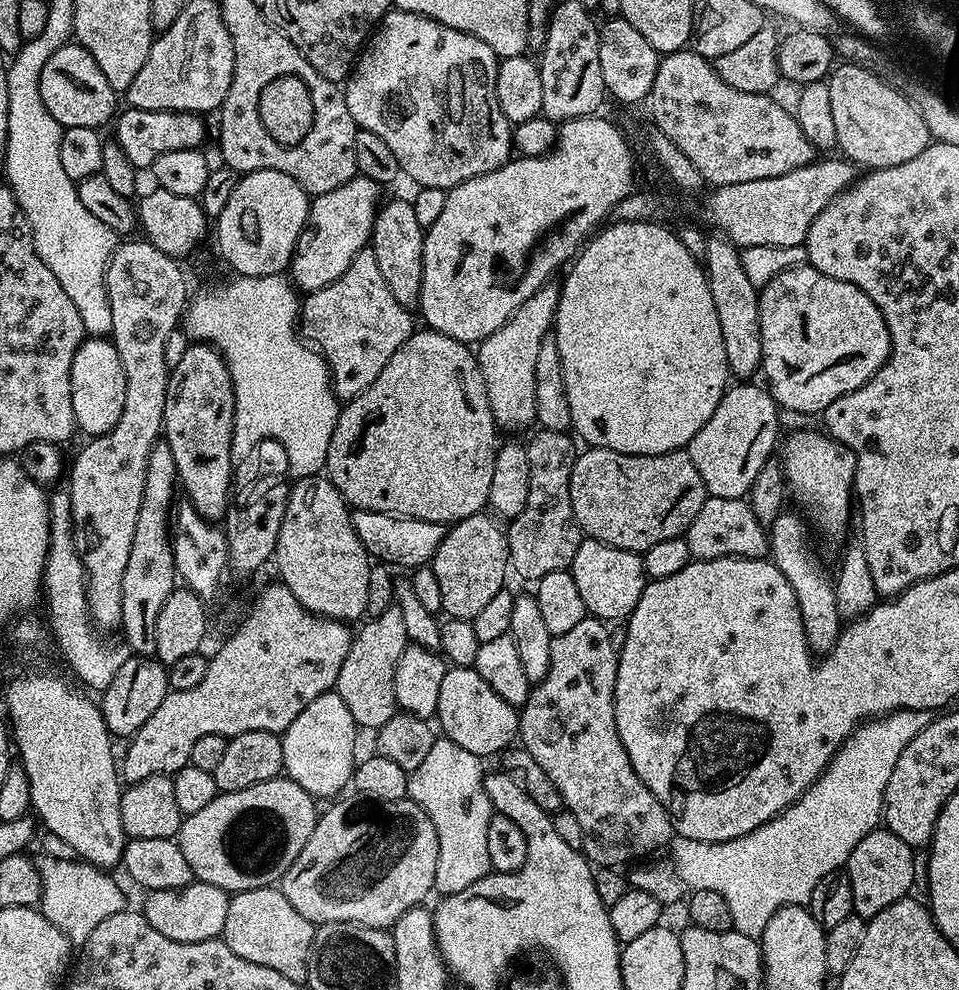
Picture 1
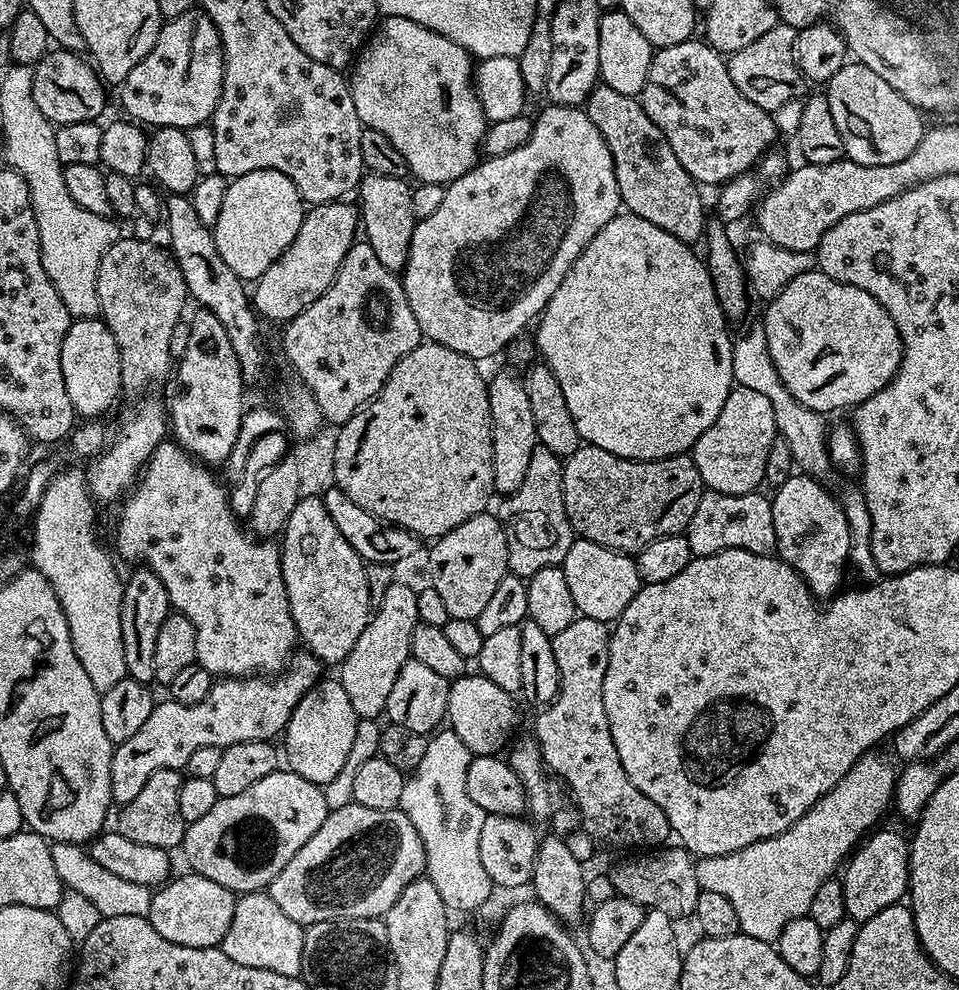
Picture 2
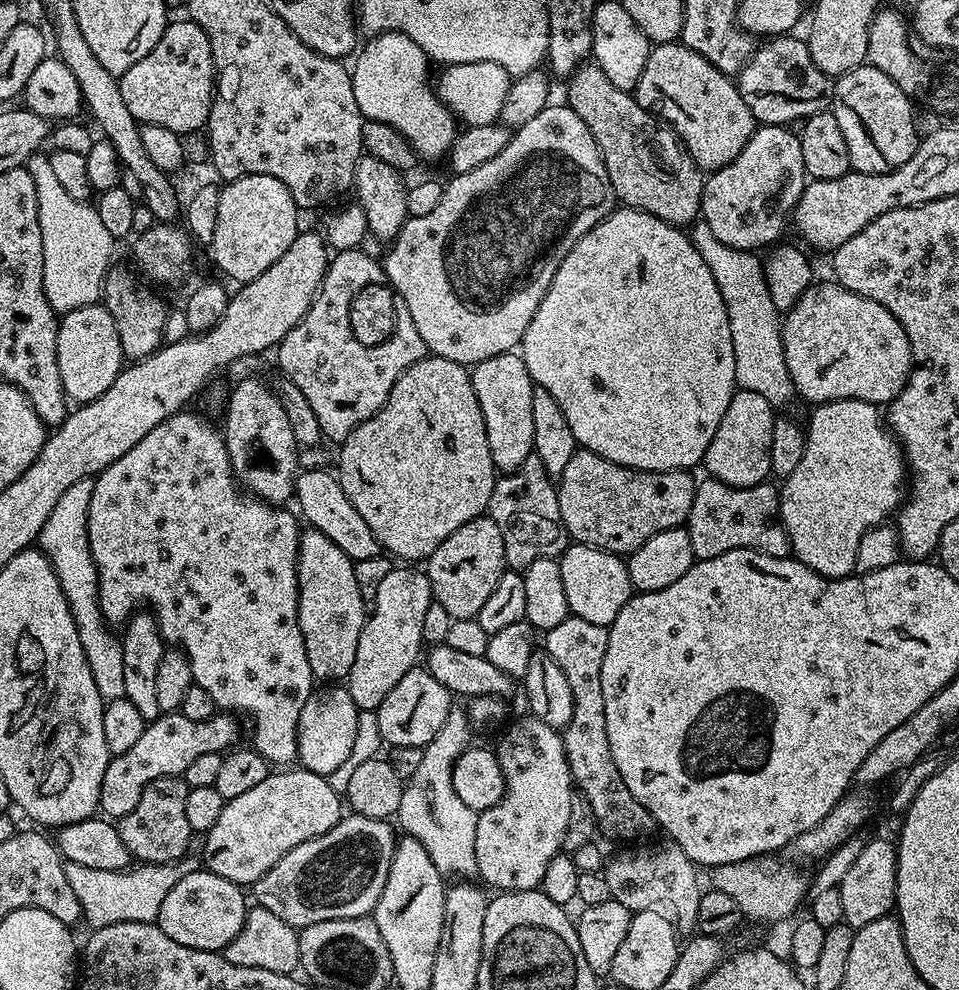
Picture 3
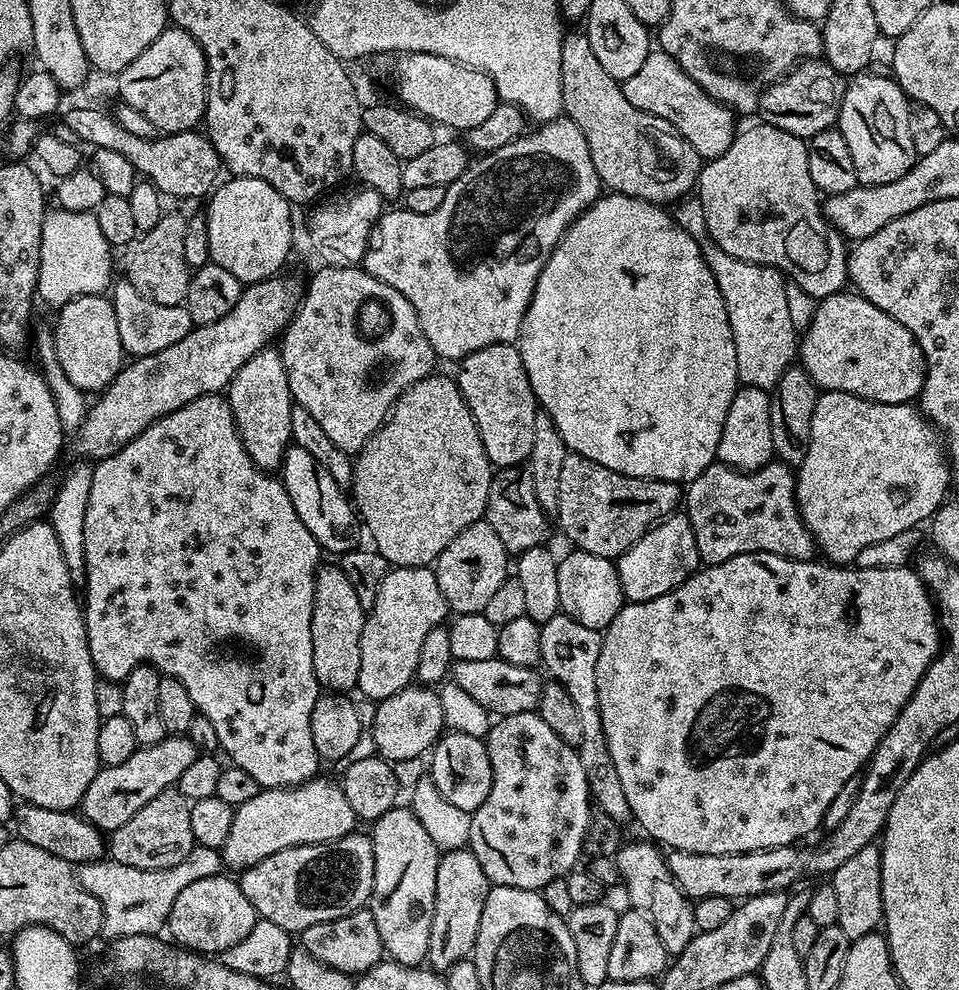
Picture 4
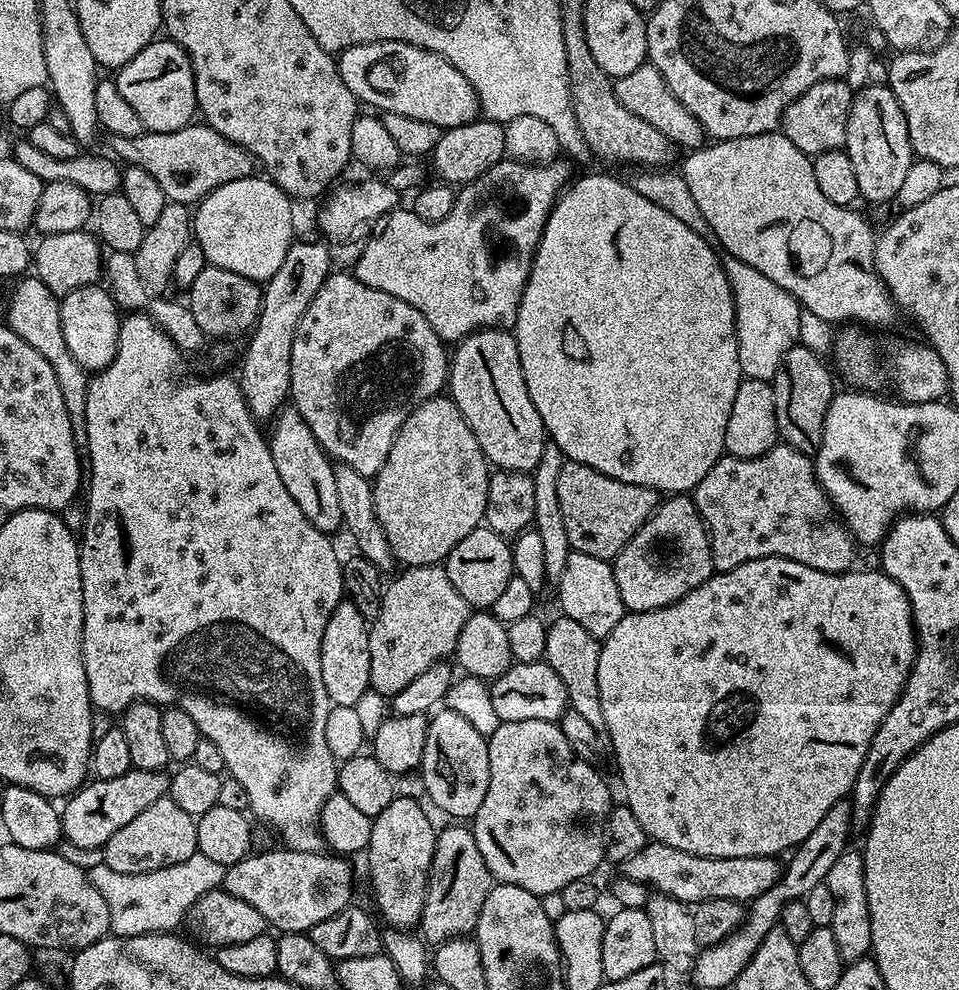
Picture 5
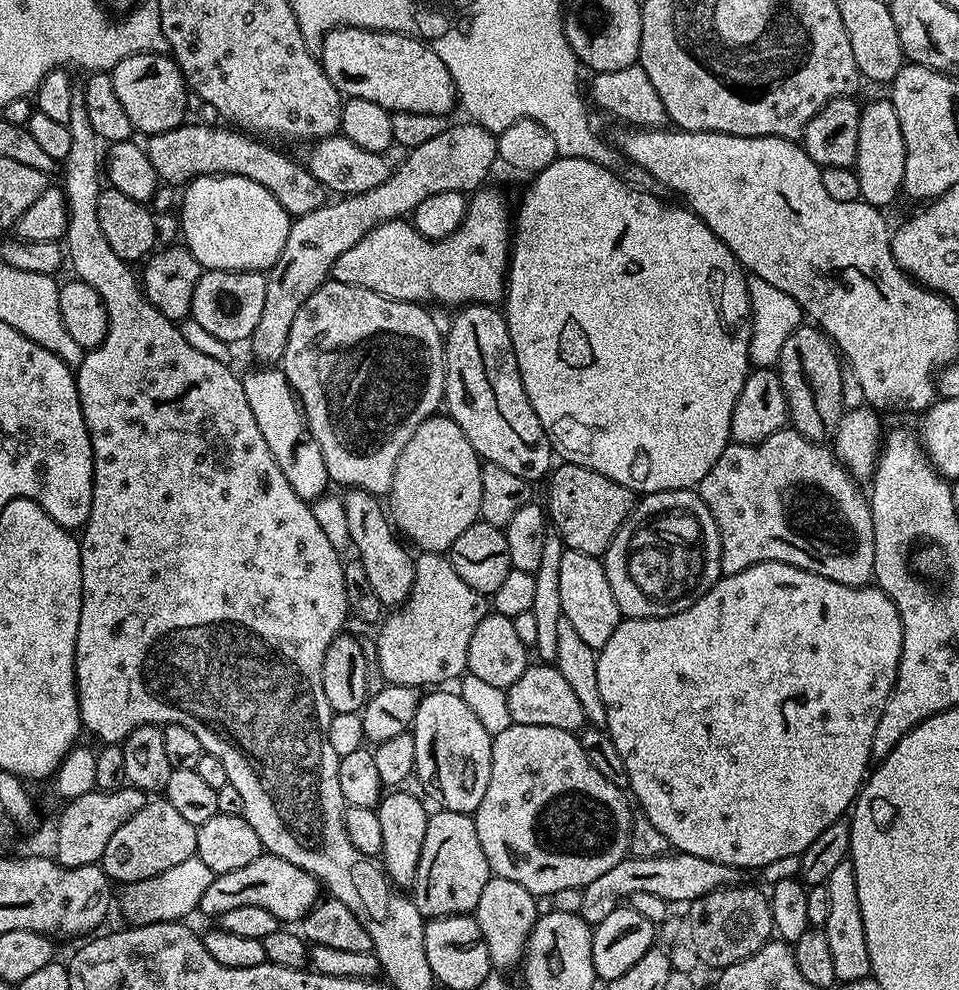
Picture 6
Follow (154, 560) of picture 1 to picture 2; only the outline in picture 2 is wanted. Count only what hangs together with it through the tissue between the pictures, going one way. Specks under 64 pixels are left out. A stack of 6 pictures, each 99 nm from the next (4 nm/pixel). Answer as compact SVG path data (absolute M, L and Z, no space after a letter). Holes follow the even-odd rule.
M140 566L135 569L137 572L132 577L125 579L124 597L121 606L122 645L126 656L126 672L131 679L151 685L156 679L154 674L154 642L158 639L158 630L162 630L162 622L170 615L170 605L166 586L162 586L162 578L154 574L150 569Z

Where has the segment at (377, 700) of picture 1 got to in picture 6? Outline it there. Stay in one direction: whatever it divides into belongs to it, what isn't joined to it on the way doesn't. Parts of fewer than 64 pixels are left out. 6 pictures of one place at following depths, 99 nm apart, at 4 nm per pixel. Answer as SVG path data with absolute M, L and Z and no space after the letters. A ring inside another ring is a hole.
M420 552L415 557L416 569L414 570L414 586L410 590L408 599L399 605L395 610L389 611L383 617L382 623L379 625L380 633L376 636L376 656L374 652L374 664L379 668L380 673L384 675L385 681L389 684L401 684L402 686L410 686L417 690L423 689L423 684L432 684L428 686L444 686L447 680L453 682L459 681L468 670L468 651L470 650L470 638L474 635L474 629L478 626L478 622L482 622L482 618L487 616L490 611L489 601L486 599L485 593L474 590L470 586L466 586L466 582L462 582L462 578L458 578L458 570L454 570L451 559L447 555L438 552Z

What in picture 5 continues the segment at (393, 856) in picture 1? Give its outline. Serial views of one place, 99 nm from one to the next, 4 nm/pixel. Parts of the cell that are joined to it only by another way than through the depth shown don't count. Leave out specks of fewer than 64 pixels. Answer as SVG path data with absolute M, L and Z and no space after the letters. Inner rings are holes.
M276 846L273 852L249 854L237 864L227 865L224 883L225 892L234 894L234 898L242 898L242 902L250 902L258 914L262 914L265 925L272 924L277 933L307 932L318 922L326 922L326 918L334 918L338 910L349 907L352 900L352 868L345 857L340 854L329 854L327 851L299 852L293 848Z

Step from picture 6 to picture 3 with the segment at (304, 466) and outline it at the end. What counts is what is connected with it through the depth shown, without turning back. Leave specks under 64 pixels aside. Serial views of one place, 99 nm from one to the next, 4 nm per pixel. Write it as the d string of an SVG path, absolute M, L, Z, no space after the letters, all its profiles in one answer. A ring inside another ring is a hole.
M312 468L309 472L301 471L296 477L296 491L294 493L295 503L300 503L299 515L311 527L316 528L328 538L340 550L354 562L362 559L370 559L381 555L380 543L376 541L376 536L366 526L366 518L354 510L350 498L342 490L339 479L328 472L323 472L320 468Z

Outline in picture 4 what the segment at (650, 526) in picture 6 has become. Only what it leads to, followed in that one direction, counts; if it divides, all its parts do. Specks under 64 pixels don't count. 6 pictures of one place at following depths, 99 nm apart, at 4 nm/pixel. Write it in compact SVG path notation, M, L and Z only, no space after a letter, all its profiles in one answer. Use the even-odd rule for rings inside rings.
M673 514L655 524L615 561L624 599L628 602L650 602L650 598L662 598L662 594L674 590L686 582L686 578L693 576L701 564L698 542L694 542L694 530L684 514Z

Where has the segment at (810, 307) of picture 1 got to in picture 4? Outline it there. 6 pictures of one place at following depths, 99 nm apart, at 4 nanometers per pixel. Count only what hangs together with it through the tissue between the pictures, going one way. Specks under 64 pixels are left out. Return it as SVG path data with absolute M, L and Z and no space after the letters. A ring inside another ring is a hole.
M855 290L835 292L817 303L810 326L803 329L798 340L798 364L810 374L817 389L854 394L883 404L912 404L920 395L926 374L924 355L914 334Z

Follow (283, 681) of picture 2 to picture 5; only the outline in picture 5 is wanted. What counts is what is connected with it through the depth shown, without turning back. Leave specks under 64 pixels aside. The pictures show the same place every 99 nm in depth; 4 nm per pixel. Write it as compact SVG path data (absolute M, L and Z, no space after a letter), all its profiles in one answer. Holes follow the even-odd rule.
M133 768L132 771L122 774L118 778L110 778L109 780L93 779L91 782L85 783L83 787L67 797L66 803L68 805L62 808L60 822L63 828L63 839L65 841L69 840L76 848L103 849L107 840L117 830L122 830L122 826L126 826L126 822L130 822L135 816L142 814L142 810L146 810L146 806L150 806L150 802L158 802L158 798L165 796L168 790L169 777L164 775L163 771L151 772L150 770Z

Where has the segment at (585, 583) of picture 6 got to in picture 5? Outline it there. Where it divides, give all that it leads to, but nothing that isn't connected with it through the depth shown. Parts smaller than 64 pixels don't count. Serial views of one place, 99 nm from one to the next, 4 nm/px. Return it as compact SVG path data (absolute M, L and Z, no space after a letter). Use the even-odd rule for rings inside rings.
M572 552L570 558L566 558L566 570L562 570L558 591L559 611L574 618L578 626L590 630L590 634L597 638L608 636L626 614L622 594L618 594L618 582L614 578L612 564L602 558L590 558L590 554Z

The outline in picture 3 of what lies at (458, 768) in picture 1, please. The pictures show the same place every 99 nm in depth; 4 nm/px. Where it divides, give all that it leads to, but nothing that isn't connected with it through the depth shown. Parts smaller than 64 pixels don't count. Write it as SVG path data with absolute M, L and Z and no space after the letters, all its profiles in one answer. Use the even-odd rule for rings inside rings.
M454 706L442 722L442 730L434 734L434 738L424 748L424 753L414 774L404 780L404 793L398 813L399 827L409 836L413 836L422 846L426 846L426 854L430 854L430 862L438 866L441 876L445 878L472 878L477 875L476 855L474 854L474 834L478 830L477 809L466 806L462 798L458 798L454 790L454 762L458 762L468 747L473 743L474 725L468 719L463 707Z

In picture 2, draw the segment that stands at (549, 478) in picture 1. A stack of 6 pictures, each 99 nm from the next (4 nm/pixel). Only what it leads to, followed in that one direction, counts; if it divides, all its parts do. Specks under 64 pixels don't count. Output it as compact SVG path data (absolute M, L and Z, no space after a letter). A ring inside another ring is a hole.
M539 446L530 454L530 463L526 470L526 479L522 486L511 496L501 499L498 515L504 526L506 542L508 543L508 570L513 576L529 577L538 574L538 570L546 570L563 565L566 550L570 550L574 533L570 522L566 518L566 506L562 498L562 474L564 473L564 460L555 456L550 450Z

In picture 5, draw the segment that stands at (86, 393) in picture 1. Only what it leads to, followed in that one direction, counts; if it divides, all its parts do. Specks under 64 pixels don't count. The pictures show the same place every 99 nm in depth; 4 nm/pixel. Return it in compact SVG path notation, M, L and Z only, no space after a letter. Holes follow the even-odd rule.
M99 283L80 286L76 290L71 290L65 296L59 297L60 317L62 318L62 338L66 340L66 347L70 354L74 354L78 366L82 366L84 371L95 374L110 366L114 362L114 354L118 350L118 338L120 337L120 322L122 319L121 309L118 307L115 298L107 287Z

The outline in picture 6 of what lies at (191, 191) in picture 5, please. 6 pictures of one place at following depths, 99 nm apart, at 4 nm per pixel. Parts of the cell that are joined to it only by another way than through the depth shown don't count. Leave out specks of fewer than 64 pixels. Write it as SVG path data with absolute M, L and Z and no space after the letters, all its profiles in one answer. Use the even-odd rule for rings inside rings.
M185 122L174 130L158 132L147 137L146 151L159 179L166 185L186 186L199 176L241 176L258 182L278 198L278 202L288 211L289 217L310 214L326 203L326 189L314 174L310 174L303 163L295 164L284 152L271 148L271 143L233 130L228 126L211 128L208 124Z

